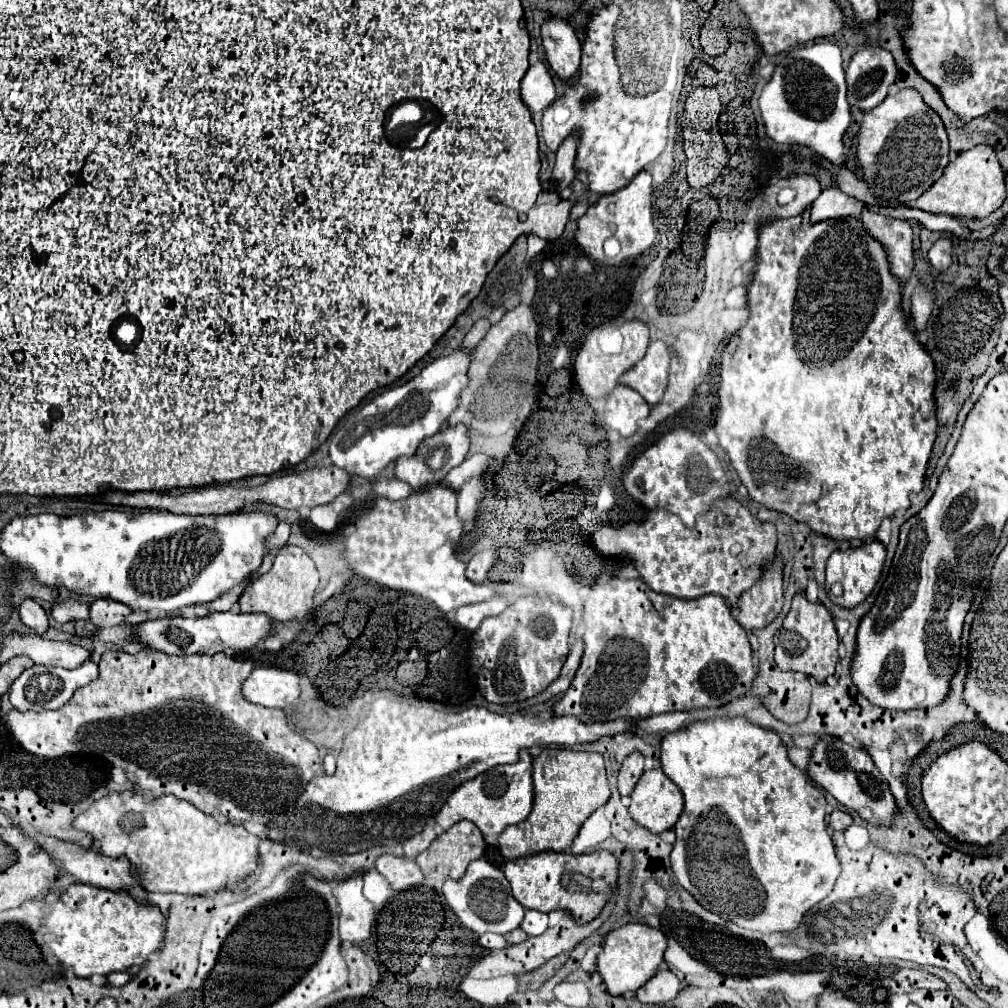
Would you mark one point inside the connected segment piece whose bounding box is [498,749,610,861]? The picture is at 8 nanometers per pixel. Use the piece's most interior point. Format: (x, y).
(568, 785)

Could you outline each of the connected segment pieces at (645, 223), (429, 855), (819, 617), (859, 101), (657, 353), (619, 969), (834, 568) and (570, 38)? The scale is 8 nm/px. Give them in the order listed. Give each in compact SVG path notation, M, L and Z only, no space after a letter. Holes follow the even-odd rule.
M640 171L624 189L604 195L598 199L596 205L590 205L588 211L576 221L576 237L574 241L582 247L582 251L600 265L616 267L630 257L638 257L644 253L656 239L656 227L652 221L652 177L648 171ZM614 237L620 243L620 251L616 257L606 257L604 241Z
M460 821L442 833L424 853L416 857L418 867L428 877L438 879L462 879L470 861L484 855L486 843L470 821Z
M796 595L782 629L774 637L774 643L776 643L776 665L782 671L800 671L808 677L814 677L818 683L824 683L826 677L834 675L840 641L836 635L834 619L822 603L810 603L804 595Z
M864 47L852 57L846 69L848 103L864 113L878 107L886 99L894 79L894 57L886 49Z
M652 341L646 355L620 377L620 385L638 391L650 405L656 405L668 385L670 353L664 341Z
M626 923L610 931L602 943L602 951L596 961L596 971L600 973L606 991L614 997L638 991L648 979L652 979L664 961L664 951L668 947L666 935L660 929L652 929L642 923Z
M880 541L864 543L858 549L834 551L826 563L826 593L828 593L830 601L844 609L852 609L852 607L864 603L880 579L880 573L884 567L884 557L886 557L886 547Z
M550 17L540 27L546 63L560 79L572 79L580 67L580 41L562 17Z

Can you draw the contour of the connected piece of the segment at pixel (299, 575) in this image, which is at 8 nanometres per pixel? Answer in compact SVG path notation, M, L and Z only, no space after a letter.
M286 545L276 553L272 569L266 575L256 577L252 585L246 587L238 605L240 611L268 613L270 617L276 617L276 621L304 619L312 607L316 587L318 587L318 571L314 567L314 561L300 547Z

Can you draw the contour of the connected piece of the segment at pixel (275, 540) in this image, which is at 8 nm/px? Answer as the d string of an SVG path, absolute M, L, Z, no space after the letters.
M280 523L280 525L276 527L276 531L266 539L266 553L270 553L272 549L282 547L282 545L286 543L288 535L290 535L290 525L288 525L288 523Z

